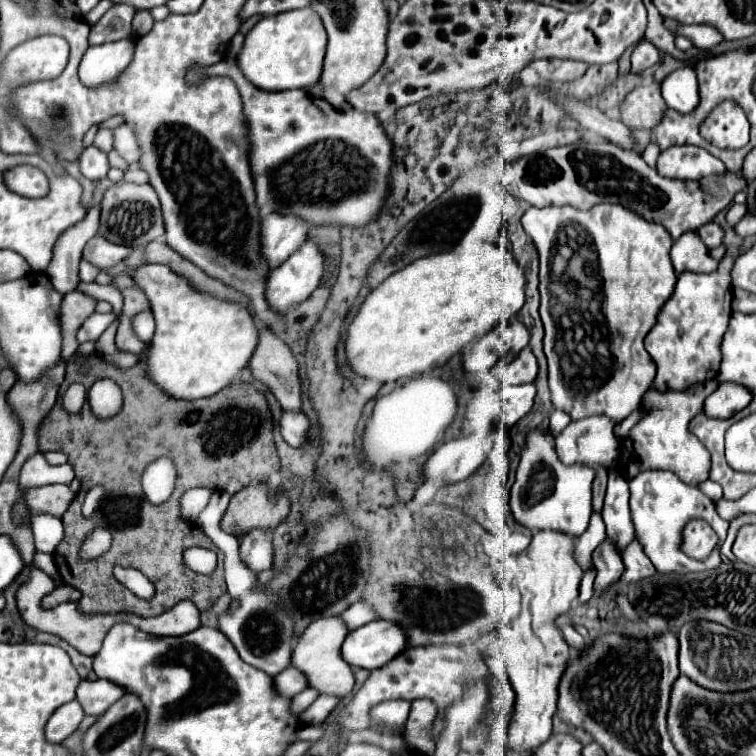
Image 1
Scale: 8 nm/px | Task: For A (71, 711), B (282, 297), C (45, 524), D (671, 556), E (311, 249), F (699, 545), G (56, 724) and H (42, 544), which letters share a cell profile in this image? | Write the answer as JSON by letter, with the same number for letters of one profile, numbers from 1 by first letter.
{"A":1,"B":2,"C":3,"D":4,"E":2,"F":5,"G":1,"H":3}

